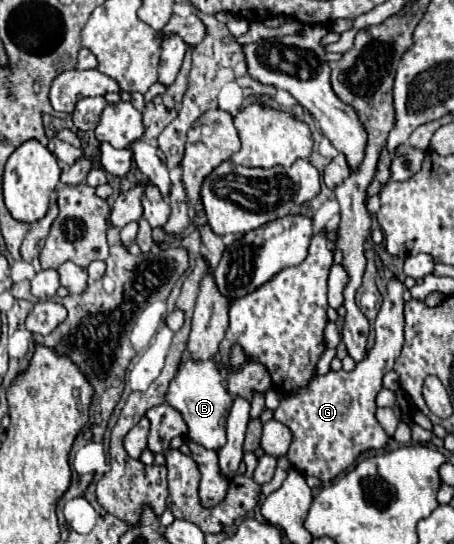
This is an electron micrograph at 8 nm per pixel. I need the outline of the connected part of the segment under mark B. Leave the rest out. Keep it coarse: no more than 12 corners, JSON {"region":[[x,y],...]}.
{"region":[[187,358],[165,400],[183,416],[187,436],[223,448],[233,404],[223,370]]}

